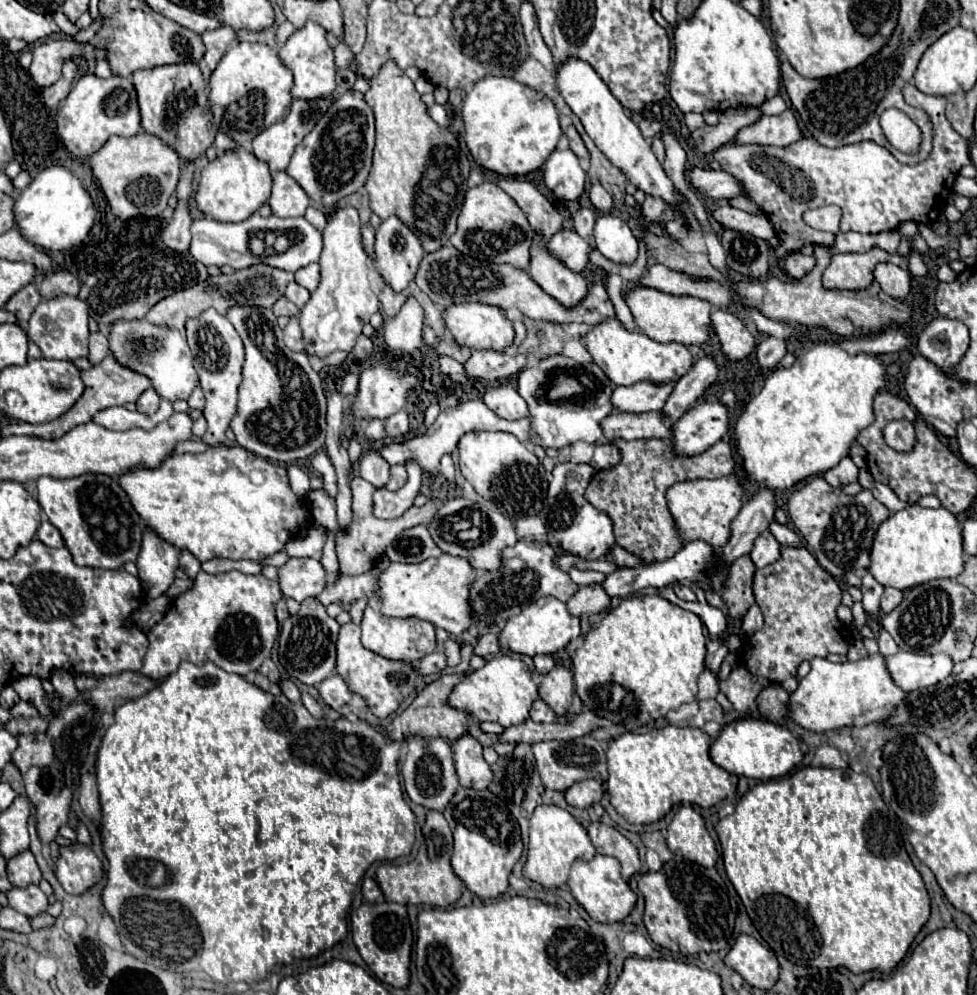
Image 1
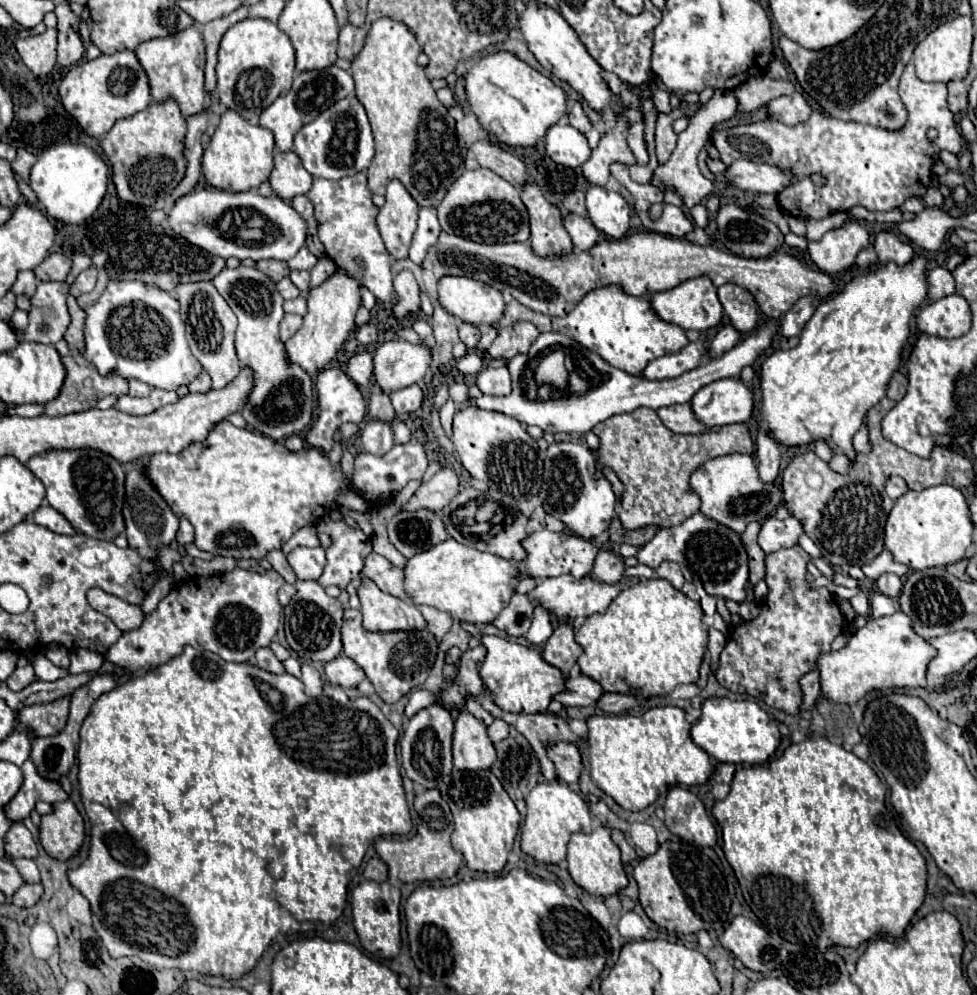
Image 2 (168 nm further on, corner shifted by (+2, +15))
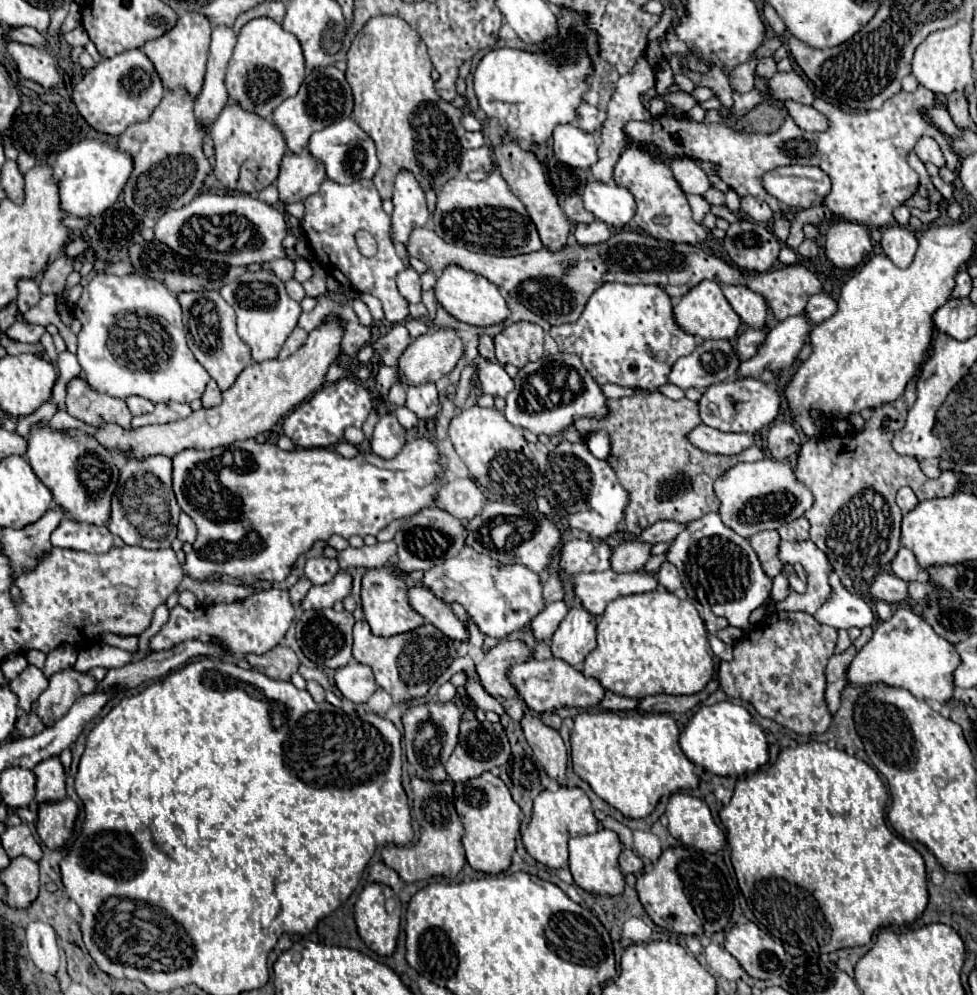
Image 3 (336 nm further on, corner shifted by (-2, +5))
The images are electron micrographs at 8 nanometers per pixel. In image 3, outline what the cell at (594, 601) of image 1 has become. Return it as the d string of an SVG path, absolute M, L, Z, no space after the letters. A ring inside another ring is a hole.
M627 540L627 542L619 544L613 550L611 568L615 572L637 572L651 558L651 548L653 548L653 544L637 542L637 540Z

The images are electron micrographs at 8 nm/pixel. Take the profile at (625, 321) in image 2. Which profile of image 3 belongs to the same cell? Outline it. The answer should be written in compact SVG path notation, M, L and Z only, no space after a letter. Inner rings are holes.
M605 282L601 288L597 288L583 314L575 324L563 324L563 326L551 326L551 338L557 342L561 352L567 354L579 354L583 366L591 370L591 376L599 384L617 384L644 390L655 390L659 386L665 386L669 380L671 366L681 358L691 354L695 350L697 342L695 336L685 332L673 316L673 302L671 296L659 288L659 286L647 286L647 284L617 284L617 282Z

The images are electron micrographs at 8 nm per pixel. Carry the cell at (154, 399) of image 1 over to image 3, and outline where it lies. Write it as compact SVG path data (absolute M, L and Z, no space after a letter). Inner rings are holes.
M129 396L129 398L125 398L125 404L127 404L127 408L131 410L133 416L147 414L147 412L153 410L153 402L149 402L149 400L145 400L145 398L139 398L139 396Z

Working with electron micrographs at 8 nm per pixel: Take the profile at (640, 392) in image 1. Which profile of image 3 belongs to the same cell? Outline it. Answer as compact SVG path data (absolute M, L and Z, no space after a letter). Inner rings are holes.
M705 340L695 348L693 354L675 362L669 374L669 382L683 390L705 390L711 384L737 376L739 364L741 358L735 354L735 348L729 340Z

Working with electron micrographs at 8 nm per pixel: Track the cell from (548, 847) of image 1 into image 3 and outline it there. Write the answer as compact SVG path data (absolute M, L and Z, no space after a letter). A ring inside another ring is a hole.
M561 786L557 792L543 790L543 794L533 800L533 816L523 832L523 844L537 862L549 868L565 868L569 834L593 834L597 832L597 824L599 822L593 816L591 802L581 788Z

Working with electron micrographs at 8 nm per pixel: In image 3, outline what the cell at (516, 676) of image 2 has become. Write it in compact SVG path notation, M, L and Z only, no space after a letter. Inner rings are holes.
M531 658L519 666L513 666L511 682L517 688L519 696L535 712L545 712L545 710L563 708L563 706L579 706L579 708L597 706L605 696L605 688L601 686L599 680L585 678L579 670L575 670L571 664L567 664L559 658L551 658L551 660Z

